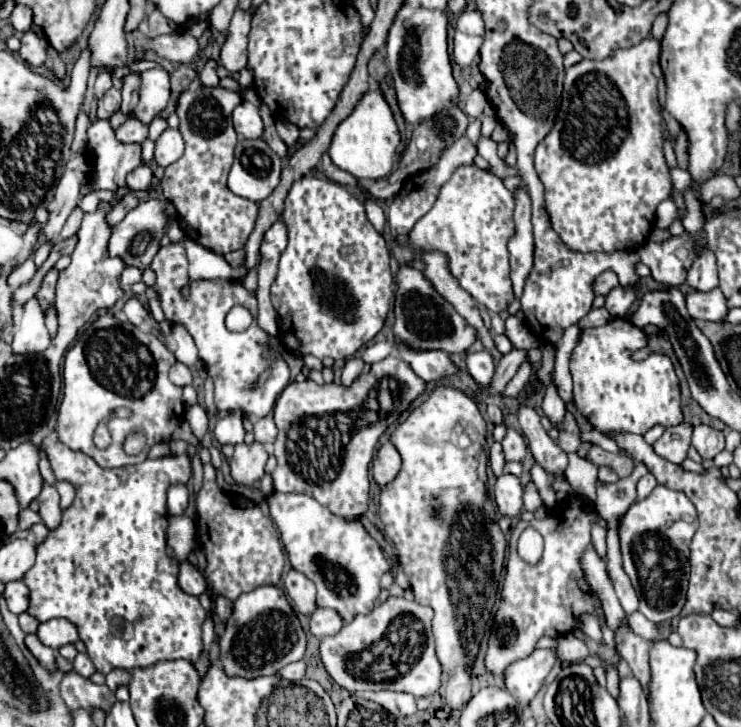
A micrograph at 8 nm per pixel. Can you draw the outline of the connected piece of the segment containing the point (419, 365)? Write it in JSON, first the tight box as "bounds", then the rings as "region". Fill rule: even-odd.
{"bounds":[395,343,459,383],"region":[[[395,343],[395,347],[399,349],[401,359],[407,361],[409,367],[427,383],[459,373],[459,367],[443,351],[413,351],[399,343]]]}

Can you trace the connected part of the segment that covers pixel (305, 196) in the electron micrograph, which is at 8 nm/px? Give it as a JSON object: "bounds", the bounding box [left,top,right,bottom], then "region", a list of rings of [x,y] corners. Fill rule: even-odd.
{"bounds":[271,173,393,357],"region":[[[315,173],[293,183],[285,197],[281,221],[287,227],[289,243],[281,255],[277,279],[271,285],[271,303],[279,315],[279,337],[283,345],[299,357],[353,357],[355,351],[365,347],[381,331],[393,297],[393,275],[383,235],[371,225],[357,197],[339,183]]]}

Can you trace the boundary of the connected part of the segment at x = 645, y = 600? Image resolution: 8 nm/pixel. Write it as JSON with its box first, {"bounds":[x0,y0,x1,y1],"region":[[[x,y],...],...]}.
{"bounds":[619,485,697,623],"region":[[[657,485],[651,497],[635,501],[619,525],[623,569],[629,575],[637,595],[639,611],[663,623],[681,613],[689,581],[689,543],[697,531],[697,509],[681,491]]]}

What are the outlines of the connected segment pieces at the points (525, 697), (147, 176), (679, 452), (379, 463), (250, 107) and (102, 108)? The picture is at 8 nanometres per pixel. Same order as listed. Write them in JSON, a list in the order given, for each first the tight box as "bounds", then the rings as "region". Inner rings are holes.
[{"bounds":[505,649,557,709],"region":[[[535,649],[529,657],[511,663],[505,669],[505,689],[517,699],[519,707],[525,709],[543,687],[557,653],[551,649]]]},{"bounds":[127,163,153,189],"region":[[[143,163],[143,165],[139,165],[137,169],[133,169],[127,175],[127,187],[131,187],[131,189],[147,189],[149,183],[151,183],[151,177],[153,177],[153,171]]]},{"bounds":[653,423,693,463],"region":[[[685,423],[677,425],[677,427],[665,429],[665,433],[663,433],[663,435],[657,439],[657,443],[653,445],[655,453],[661,455],[663,459],[671,461],[671,463],[683,463],[685,457],[687,457],[687,449],[691,447],[691,429],[693,429],[693,427],[691,427],[691,425],[685,425]],[[673,431],[681,435],[681,441],[675,441],[675,439],[671,437]]]},{"bounds":[371,441,401,487],"region":[[[389,441],[383,443],[371,465],[373,479],[377,481],[379,487],[385,487],[389,481],[393,481],[397,477],[399,469],[401,469],[401,457],[399,457],[397,449]]]},{"bounds":[233,101,263,139],"region":[[[241,101],[233,111],[233,127],[245,139],[259,139],[263,135],[263,121],[259,115],[259,107],[249,101]]]},{"bounds":[97,87,121,119],"region":[[[111,87],[111,89],[99,99],[97,117],[99,117],[99,119],[109,119],[119,107],[121,107],[121,91],[119,91],[117,87]]]}]

